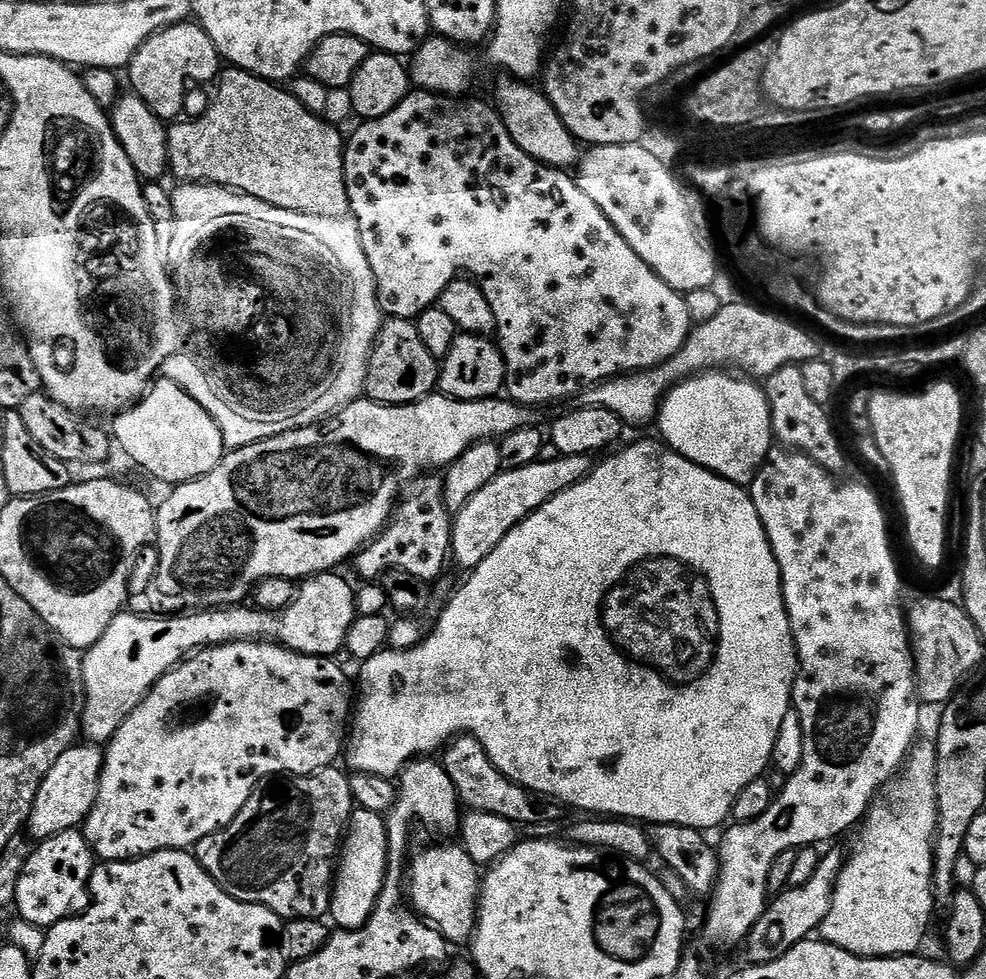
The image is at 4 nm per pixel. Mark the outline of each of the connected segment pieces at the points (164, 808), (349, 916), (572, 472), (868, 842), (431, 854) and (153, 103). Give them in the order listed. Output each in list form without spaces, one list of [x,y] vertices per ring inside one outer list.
[[[259,639],[231,640],[224,644],[213,644],[181,659],[175,668],[149,689],[140,704],[118,726],[118,730],[103,749],[104,769],[100,772],[100,795],[97,796],[95,806],[82,825],[84,837],[92,847],[93,853],[101,861],[111,862],[149,856],[152,852],[195,849],[199,840],[234,822],[238,810],[246,806],[246,798],[250,798],[259,780],[285,774],[305,776],[317,772],[320,768],[335,765],[339,756],[341,759],[342,749],[346,744],[346,725],[354,708],[353,693],[352,696],[348,693],[348,680],[336,662],[335,659],[322,656],[303,656],[301,652],[285,648],[279,642],[261,642]]]
[[[356,808],[348,819],[348,827],[342,837],[342,851],[338,856],[338,867],[334,872],[332,890],[332,906],[330,920],[340,930],[363,928],[374,910],[376,900],[384,885],[384,875],[388,872],[388,825],[385,817],[379,812],[371,812],[365,808]]]
[[[559,456],[556,460],[537,460],[530,466],[522,466],[518,470],[502,470],[460,512],[455,513],[452,521],[452,551],[451,563],[457,564],[463,570],[477,568],[506,538],[508,531],[518,526],[530,513],[537,512],[545,502],[554,498],[562,490],[582,482],[589,476],[594,467],[594,460],[589,456]]]
[[[917,739],[902,765],[893,804],[873,803],[859,829],[860,837],[847,853],[832,891],[832,905],[818,929],[819,939],[855,956],[910,956],[917,951],[920,935],[934,905],[932,854],[936,838],[936,746],[931,739]]]
[[[436,842],[433,848],[424,848],[411,857],[406,869],[406,896],[411,907],[432,927],[436,928],[448,941],[456,946],[469,939],[474,931],[474,917],[478,912],[478,893],[482,883],[482,872],[475,864],[470,854],[456,842]]]
[[[185,22],[155,32],[133,54],[126,75],[132,79],[131,91],[140,96],[142,102],[146,102],[146,106],[150,106],[150,110],[154,110],[161,120],[172,122],[181,115],[179,112],[184,108],[188,87],[191,84],[204,84],[207,80],[215,81],[221,68],[222,61],[216,53],[214,42],[210,42],[199,24]]]

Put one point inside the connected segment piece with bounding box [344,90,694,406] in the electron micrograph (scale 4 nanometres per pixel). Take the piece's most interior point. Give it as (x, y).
(437, 186)

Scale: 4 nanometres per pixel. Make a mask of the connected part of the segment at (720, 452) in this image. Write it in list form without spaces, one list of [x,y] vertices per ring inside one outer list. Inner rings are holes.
[[[709,370],[689,376],[687,380],[675,384],[660,402],[658,425],[660,424],[660,432],[664,435],[663,443],[673,452],[685,456],[698,466],[709,468],[717,476],[729,480],[732,484],[748,486],[774,447],[772,407],[768,395],[755,379],[731,374],[736,375],[728,370]]]

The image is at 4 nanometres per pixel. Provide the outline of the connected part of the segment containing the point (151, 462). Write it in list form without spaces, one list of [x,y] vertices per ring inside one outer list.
[[[164,377],[157,379],[136,404],[123,409],[114,419],[112,436],[119,451],[121,448],[138,467],[167,486],[204,477],[226,454],[222,432],[210,414]]]

